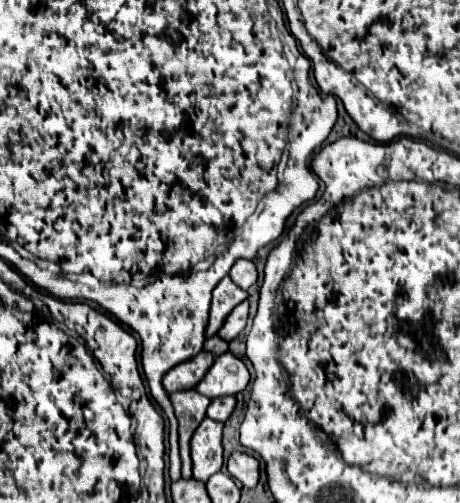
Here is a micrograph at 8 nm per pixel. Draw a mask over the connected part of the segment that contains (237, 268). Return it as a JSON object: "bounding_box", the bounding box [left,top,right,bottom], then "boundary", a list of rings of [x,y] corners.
{"bounding_box":[229,260,257,290],"boundary":[[[237,260],[229,272],[233,284],[237,284],[241,290],[247,290],[257,280],[257,270],[251,260]]]}

